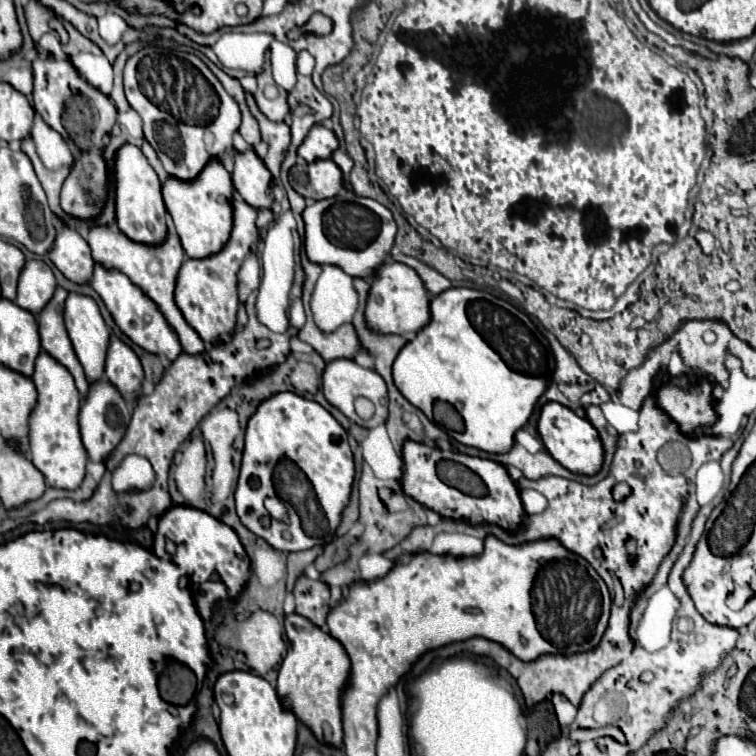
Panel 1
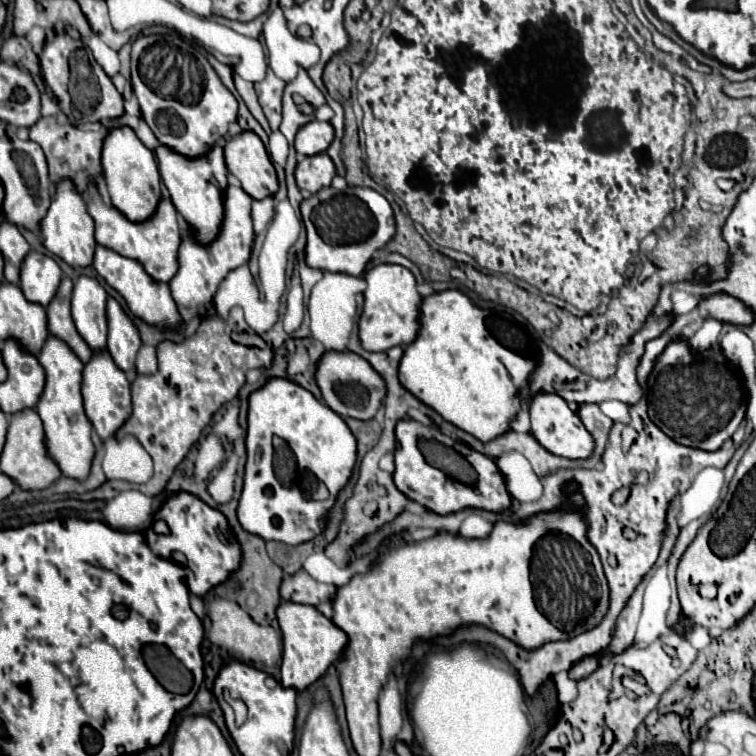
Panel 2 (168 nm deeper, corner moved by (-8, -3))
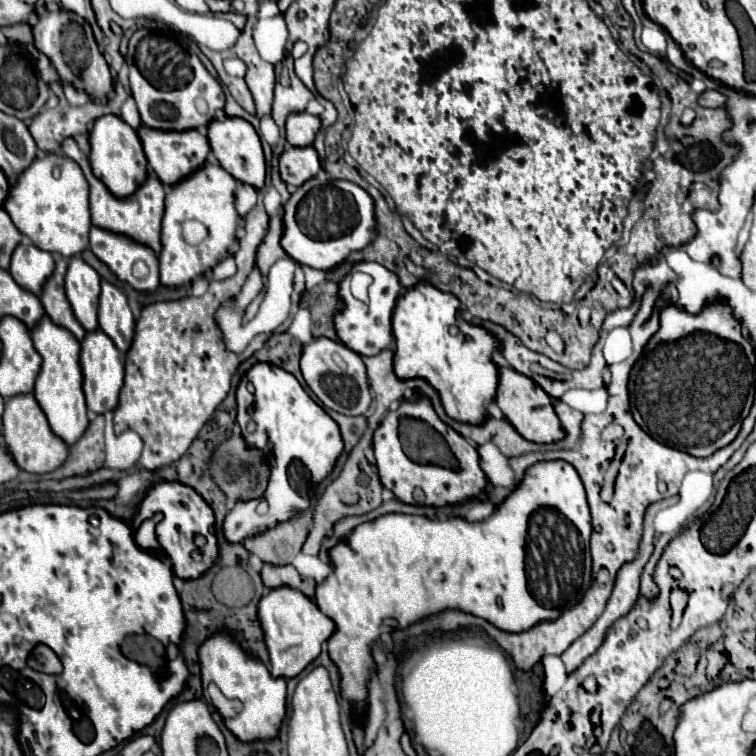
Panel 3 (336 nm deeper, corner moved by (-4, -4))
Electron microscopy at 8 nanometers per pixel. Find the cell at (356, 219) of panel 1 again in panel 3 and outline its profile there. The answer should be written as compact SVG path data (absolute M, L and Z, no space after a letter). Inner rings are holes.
M317 178L307 180L283 204L281 246L301 266L331 270L351 252L359 252L373 242L373 232L373 198L349 180L329 180L327 184L321 184Z

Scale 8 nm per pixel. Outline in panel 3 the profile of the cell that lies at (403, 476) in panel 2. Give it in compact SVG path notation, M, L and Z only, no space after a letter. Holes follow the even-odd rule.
M419 394L415 402L403 400L399 404L399 408L395 411L389 411L387 416L381 420L379 428L373 432L373 452L375 452L375 466L377 466L377 474L381 484L391 490L401 502L413 504L413 490L421 488L425 492L425 504L427 506L445 506L445 504L457 504L457 502L465 502L469 496L477 496L477 492L483 492L483 488L487 486L487 478L479 466L479 454L477 450L455 430L451 430L445 422L433 410L433 404L429 402L429 398L425 394ZM399 416L413 416L415 419L426 421L431 427L435 428L449 444L451 452L455 454L457 462L459 462L459 470L447 470L441 468L437 464L415 464L411 462L405 452L401 450L399 444L399 436L397 436L397 426L399 426Z

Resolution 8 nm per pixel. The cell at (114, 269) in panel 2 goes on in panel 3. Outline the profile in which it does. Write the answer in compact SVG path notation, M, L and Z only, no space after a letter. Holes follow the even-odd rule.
M93 226L93 228L91 228L91 236L89 236L89 248L93 250L93 254L95 254L101 262L105 262L105 264L111 268L111 272L113 272L119 280L129 282L135 290L147 290L147 292L155 292L155 290L157 290L157 286L159 286L159 260L157 260L157 254L155 254L149 246L145 246L145 244L141 244L141 242L135 242L133 238L129 238L129 236L125 236L125 234L115 234L115 232L111 232L111 230ZM137 262L143 262L143 264L147 266L147 274L145 274L145 276L141 276L141 274L137 276L137 274L135 274L135 264L137 264Z

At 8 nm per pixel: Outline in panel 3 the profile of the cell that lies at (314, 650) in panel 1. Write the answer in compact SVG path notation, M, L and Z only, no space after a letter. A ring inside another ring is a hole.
M291 586L271 588L259 600L257 616L263 628L267 650L269 650L271 674L275 678L297 676L309 662L313 662L319 656L321 644L333 634L333 620L329 620L329 616L325 616L311 598L307 598L303 592Z

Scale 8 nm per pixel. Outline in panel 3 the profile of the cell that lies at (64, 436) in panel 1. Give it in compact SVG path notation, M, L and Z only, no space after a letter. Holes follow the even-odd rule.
M43 316L33 326L31 338L37 352L43 358L33 392L37 392L37 400L41 400L41 408L45 408L45 416L49 416L49 424L53 432L57 432L57 436L61 436L61 440L65 440L67 444L75 444L83 436L89 424L87 404L83 394L83 372L79 364L81 344L67 328L55 324L49 316Z

